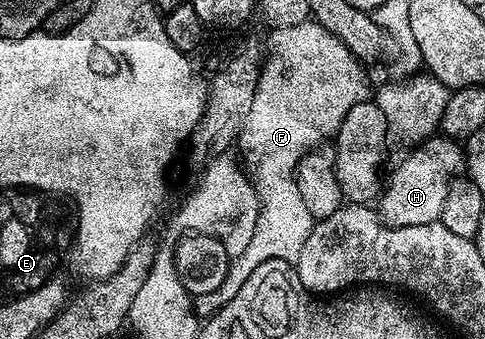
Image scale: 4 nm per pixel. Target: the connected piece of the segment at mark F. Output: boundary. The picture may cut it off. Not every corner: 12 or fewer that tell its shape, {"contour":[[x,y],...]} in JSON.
{"contour":[[310,20],[272,31],[236,145],[259,212],[201,320],[315,221],[299,160],[360,102],[366,67]]}

